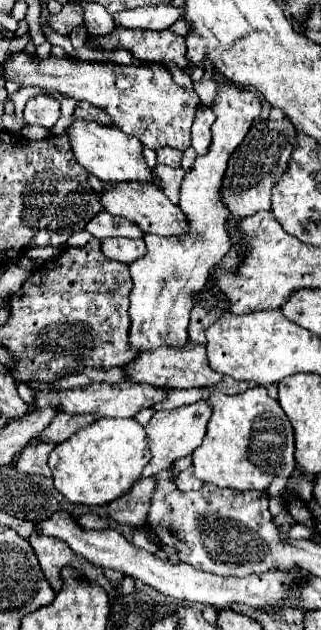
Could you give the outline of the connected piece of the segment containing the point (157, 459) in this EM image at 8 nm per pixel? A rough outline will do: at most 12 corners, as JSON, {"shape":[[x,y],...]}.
{"shape":[[206,401],[156,411],[146,425],[152,459],[142,477],[166,471],[206,435]]}

